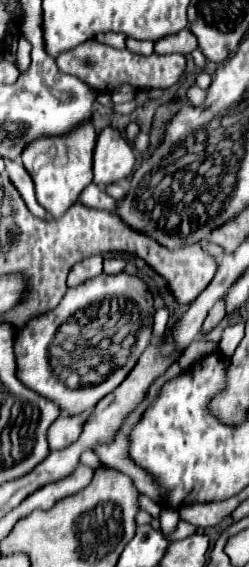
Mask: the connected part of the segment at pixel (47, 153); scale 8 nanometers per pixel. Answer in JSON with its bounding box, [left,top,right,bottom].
[22,122,96,218]

